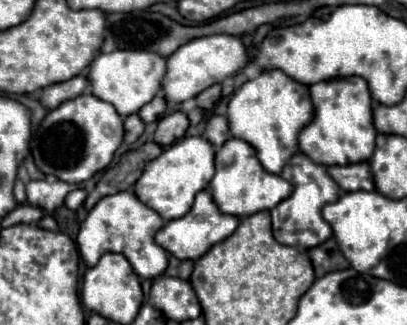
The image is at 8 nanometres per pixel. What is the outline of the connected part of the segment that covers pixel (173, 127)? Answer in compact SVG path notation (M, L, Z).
M173 112L159 120L157 130L155 130L155 142L161 144L163 148L171 146L175 140L183 138L187 126L189 126L189 120L187 120L185 112Z

